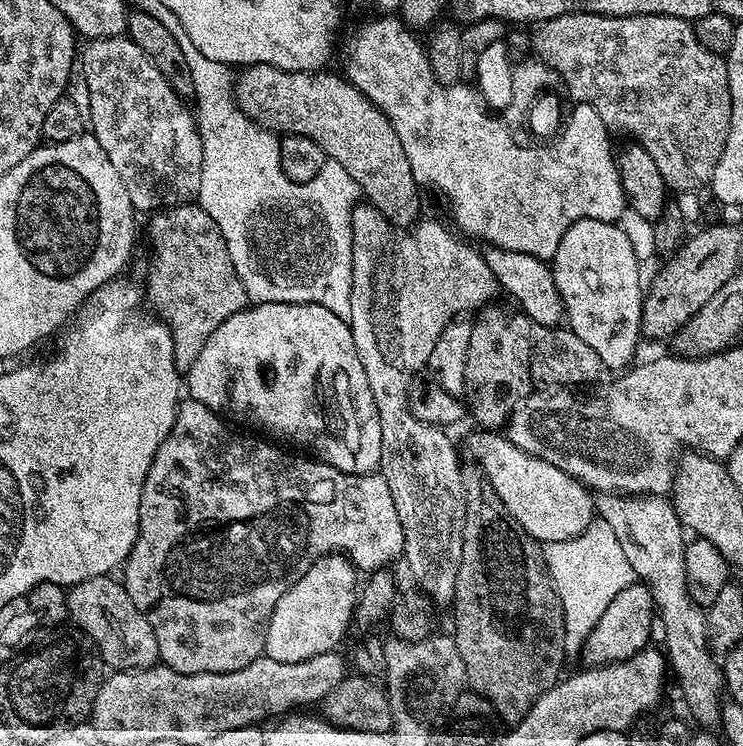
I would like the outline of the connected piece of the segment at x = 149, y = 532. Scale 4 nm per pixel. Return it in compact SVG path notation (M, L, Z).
M188 398L180 405L174 418L174 426L170 434L158 446L158 454L154 454L154 462L150 462L150 470L146 474L146 482L142 486L140 499L140 521L134 546L128 559L122 565L122 583L130 594L130 598L144 613L154 630L154 638L158 642L160 660L167 667L182 674L226 674L234 670L242 670L250 666L250 662L259 660L264 655L266 634L270 626L270 618L274 614L274 606L278 606L278 598L290 590L324 556L347 554L353 565L361 573L371 574L377 570L387 569L388 564L398 561L404 555L404 531L402 522L398 522L398 510L394 506L394 494L385 482L383 475L346 474L334 466L325 464L319 458L307 460L304 456L295 456L292 452L283 452L271 439L259 440L256 436L247 436L244 432L235 432L220 413L202 406L202 402Z

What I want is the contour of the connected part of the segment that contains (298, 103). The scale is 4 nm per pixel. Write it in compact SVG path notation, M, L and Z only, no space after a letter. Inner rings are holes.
M253 64L245 67L244 72L235 77L234 91L236 105L261 128L267 128L277 134L290 136L308 136L328 158L346 166L346 174L354 178L356 187L366 197L367 203L374 205L378 211L396 228L405 230L421 219L420 195L422 189L417 184L410 170L410 158L394 134L390 118L370 98L366 98L343 75L335 76L332 70L319 72L287 72L274 66Z

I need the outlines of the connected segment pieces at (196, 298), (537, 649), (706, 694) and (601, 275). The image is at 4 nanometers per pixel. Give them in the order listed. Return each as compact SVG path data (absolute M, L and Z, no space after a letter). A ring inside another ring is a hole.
M199 203L179 204L173 208L165 208L157 211L149 220L152 220L148 224L148 232L152 235L152 261L148 264L146 300L147 303L149 300L153 304L151 307L154 309L155 315L163 320L164 325L172 331L172 337L176 343L176 366L181 370L186 370L190 366L194 366L194 358L198 358L202 346L206 346L206 338L210 338L210 334L214 334L214 330L218 330L218 326L222 326L222 322L226 322L226 318L230 318L241 312L243 308L249 307L250 301L246 294L246 286L242 286L242 278L238 278L238 270L234 270L234 262L230 262L228 243L226 238L222 238L222 230L218 226L218 222L214 222L214 218L210 218L210 214L206 214L206 210L202 210Z
M491 486L483 487L471 489L468 498L464 541L462 542L462 562L460 563L460 570L456 579L456 598L454 601L454 609L456 608L456 632L454 631L454 639L458 646L458 654L462 654L464 678L467 687L480 696L485 696L492 703L494 710L501 720L504 721L505 725L515 726L528 717L528 712L538 702L538 698L542 698L542 694L546 694L546 690L550 690L561 679L562 673L565 671L565 669L563 670L564 656L566 657L568 652L568 647L566 646L568 628L564 624L564 604L560 601L560 595L556 593L556 587L548 573L548 567L544 561L544 549L540 541L535 540L517 522L514 514L510 514L510 510L506 510L502 498L498 498L498 494Z
M601 492L595 497L594 508L599 519L614 530L618 542L622 542L622 551L630 566L635 570L637 577L647 584L648 591L652 594L658 609L658 624L664 627L664 644L667 659L670 661L670 668L680 675L680 688L684 691L684 700L692 711L691 719L697 725L705 724L705 729L712 730L720 724L720 710L722 707L721 694L725 691L724 669L721 661L714 655L708 643L708 617L705 609L697 604L696 599L688 589L688 575L686 574L686 558L684 550L686 547L686 529L681 524L676 507L672 505L671 499L663 496L626 496Z
M579 220L574 222L574 226L570 226L570 230L566 230L566 234L562 234L562 242L558 242L558 250L550 261L554 282L557 284L558 293L560 293L564 303L567 327L574 334L578 334L578 338L582 338L582 342L586 342L586 346L590 346L590 350L594 350L594 354L598 354L598 358L602 358L604 367L608 370L612 370L612 368L620 368L616 370L627 369L633 363L632 355L635 354L640 340L642 341L640 323L642 322L645 289L642 287L642 280L640 284L640 260L636 257L636 248L632 245L631 238L619 228L620 226L619 223L610 220Z

